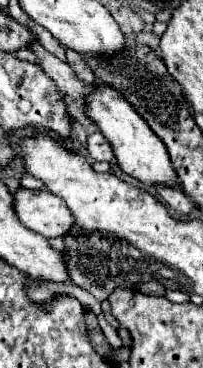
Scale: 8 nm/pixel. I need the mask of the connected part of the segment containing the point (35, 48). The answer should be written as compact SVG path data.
M38 41L30 43L28 51L38 57L38 65L42 67L42 71L56 83L56 89L60 91L60 95L68 107L68 115L82 125L90 125L92 121L84 115L84 103L82 103L82 99L88 93L88 87L74 75L74 71L64 61L60 61L56 55L48 53L42 43L38 43Z

